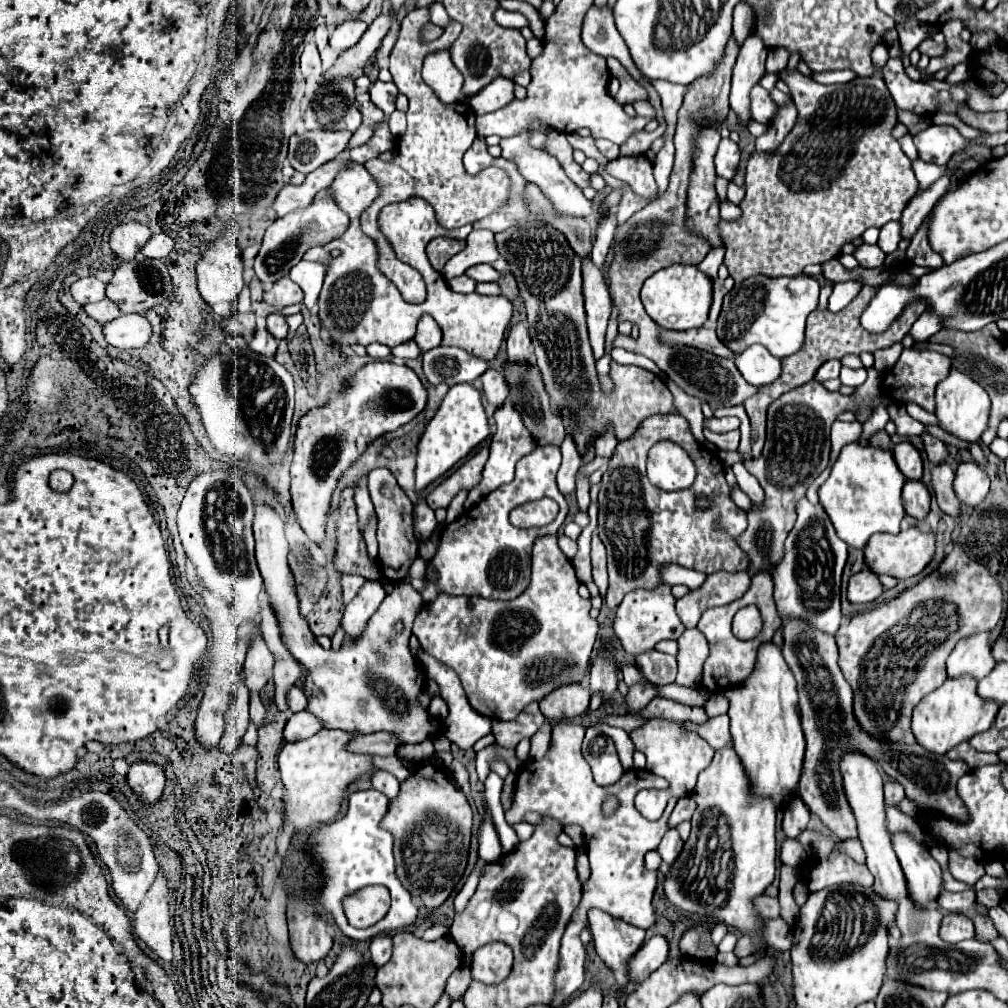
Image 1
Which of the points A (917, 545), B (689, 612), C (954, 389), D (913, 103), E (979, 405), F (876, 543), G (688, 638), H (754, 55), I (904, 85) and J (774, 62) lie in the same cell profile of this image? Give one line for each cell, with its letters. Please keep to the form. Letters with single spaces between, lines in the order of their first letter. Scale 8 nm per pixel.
A F
B
C E
D I
G
H
J

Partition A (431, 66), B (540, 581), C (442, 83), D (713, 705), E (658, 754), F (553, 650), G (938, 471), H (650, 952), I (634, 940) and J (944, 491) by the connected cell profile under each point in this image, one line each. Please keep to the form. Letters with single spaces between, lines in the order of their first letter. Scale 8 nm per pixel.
A C
B F
D
E
G J
H
I

